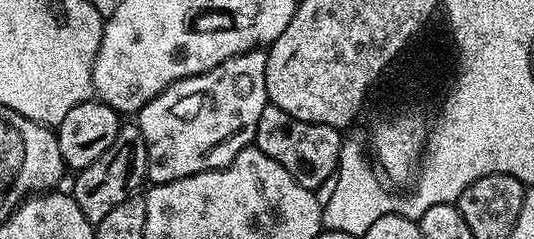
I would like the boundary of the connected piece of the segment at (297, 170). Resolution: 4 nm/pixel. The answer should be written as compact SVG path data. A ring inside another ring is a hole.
M267 103L261 110L261 122L257 122L257 130L253 141L254 147L259 148L273 162L281 162L301 186L316 190L330 176L335 175L339 167L339 146L341 132L338 128L330 128L324 124L306 124L281 110L277 105Z

